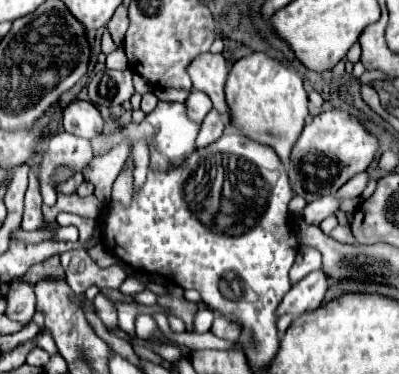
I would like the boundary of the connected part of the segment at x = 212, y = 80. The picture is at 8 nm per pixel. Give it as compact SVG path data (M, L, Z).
M207 52L201 54L201 58L195 58L187 72L193 80L193 88L205 92L213 100L213 108L217 108L227 124L231 124L231 114L225 100L225 80L229 74L227 60L221 54Z

